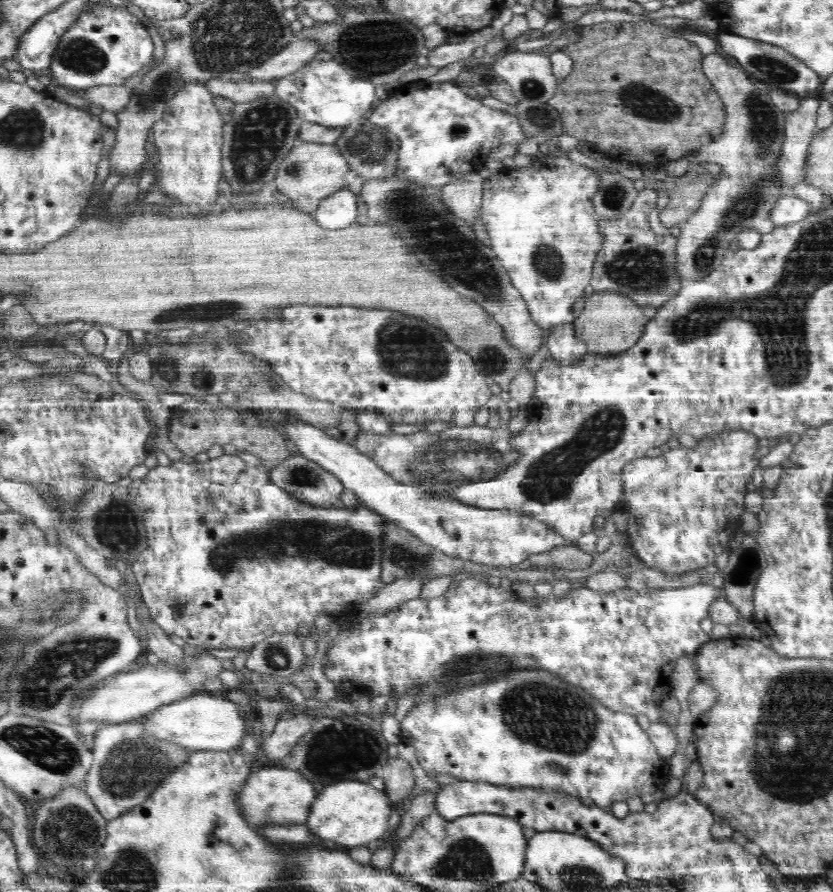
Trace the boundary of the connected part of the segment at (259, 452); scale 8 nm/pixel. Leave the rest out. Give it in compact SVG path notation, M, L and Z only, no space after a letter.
M192 397L184 404L171 409L168 425L168 440L186 456L194 457L199 452L207 451L214 444L232 444L236 449L260 458L260 468L266 472L292 456L286 449L281 432L264 428L261 420L250 410L234 410L226 404L226 400L223 404L209 405L204 400Z

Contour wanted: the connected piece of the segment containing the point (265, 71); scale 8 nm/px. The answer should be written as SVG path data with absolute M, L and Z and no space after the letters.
M294 38L294 40L282 48L275 56L268 58L252 70L248 70L249 80L256 82L269 82L278 80L288 74L297 72L302 66L322 52L322 47L316 41Z

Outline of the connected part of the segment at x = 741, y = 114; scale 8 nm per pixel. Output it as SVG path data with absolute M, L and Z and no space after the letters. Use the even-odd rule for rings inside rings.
M708 54L702 60L702 71L718 90L719 97L725 105L727 113L726 125L722 133L714 142L706 143L704 148L699 148L693 153L692 164L714 162L724 170L716 176L715 182L710 186L709 192L702 198L700 208L677 231L675 271L679 278L687 280L702 280L710 272L714 272L722 264L724 255L733 249L736 244L736 235L748 229L759 230L762 234L772 232L773 224L769 219L770 211L775 202L782 196L782 187L778 181L778 171L775 170L776 162L781 153L785 139L785 114L776 108L768 94L758 94L754 88L754 80L741 69L733 60L720 54Z

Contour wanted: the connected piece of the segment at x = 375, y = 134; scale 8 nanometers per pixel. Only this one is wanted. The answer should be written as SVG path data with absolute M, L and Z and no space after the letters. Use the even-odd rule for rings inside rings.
M371 121L364 125L356 122L344 127L342 134L334 143L346 159L350 170L357 172L363 180L386 179L396 174L400 143L398 137L388 132L386 128L376 126Z

